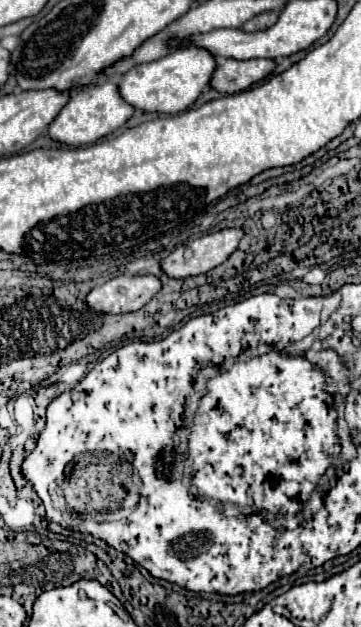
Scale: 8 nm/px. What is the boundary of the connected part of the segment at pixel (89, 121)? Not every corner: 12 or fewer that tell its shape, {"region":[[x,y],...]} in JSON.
{"region":[[110,79],[74,91],[48,125],[68,147],[122,127],[134,107]]}

